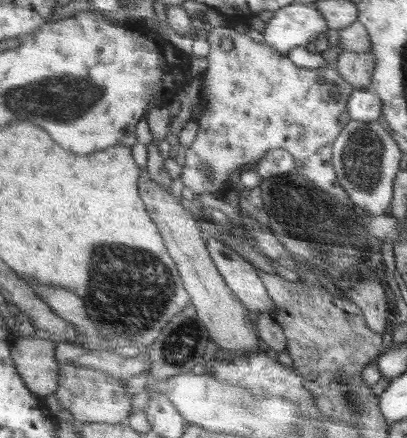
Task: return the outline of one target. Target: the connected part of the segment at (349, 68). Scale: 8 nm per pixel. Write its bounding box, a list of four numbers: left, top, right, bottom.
[335,51,376,89]

